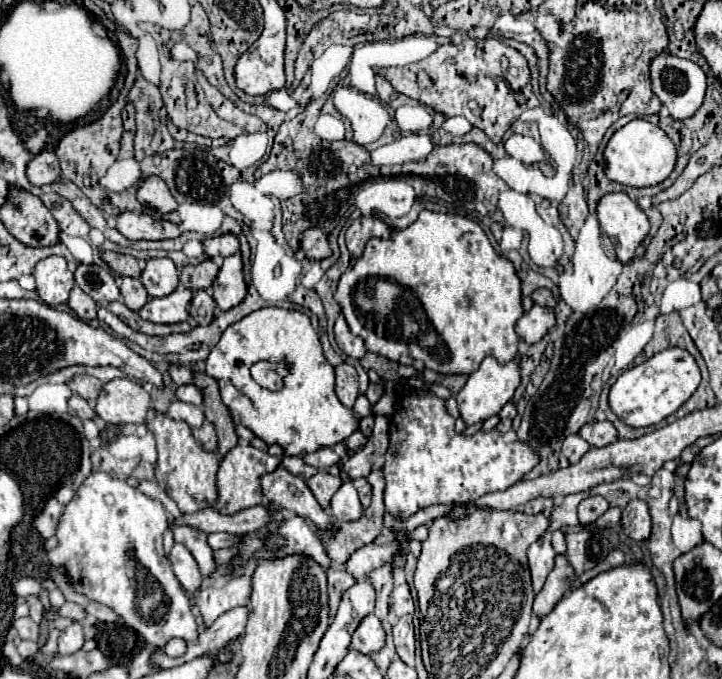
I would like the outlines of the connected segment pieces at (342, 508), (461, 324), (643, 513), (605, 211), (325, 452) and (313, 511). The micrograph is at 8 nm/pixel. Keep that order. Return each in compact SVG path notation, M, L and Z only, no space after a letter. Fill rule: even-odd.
M346 481L340 485L340 489L332 497L330 509L338 521L354 521L362 515L362 505L358 501L358 493L352 481Z
M422 211L410 227L394 231L390 239L372 237L356 263L342 273L334 299L338 301L350 331L364 339L368 351L418 371L428 367L438 373L470 375L488 355L496 357L500 363L508 363L518 355L520 337L516 335L514 325L524 313L520 279L512 263L492 249L482 227L462 215ZM368 277L384 277L414 291L422 301L430 325L442 337L448 349L448 359L436 359L428 349L422 349L418 341L378 335L372 319L358 315L352 293L354 287Z
M642 499L630 501L626 505L626 509L622 511L622 525L630 539L634 539L634 541L648 539L650 529L652 529L652 517L650 517L648 503Z
M608 193L598 203L600 229L610 237L616 257L628 265L648 235L648 217L626 193Z
M338 443L338 445L322 447L322 449L314 451L314 453L308 453L308 455L304 455L302 459L304 459L304 463L316 467L318 471L326 471L330 465L338 463L344 455L346 455L346 445Z
M278 467L272 473L266 473L260 479L260 483L262 483L264 497L270 503L276 503L286 511L298 513L300 517L312 521L316 527L330 527L332 525L330 517L318 505L318 501L314 499L312 491L306 485L306 481L292 475L284 467Z

